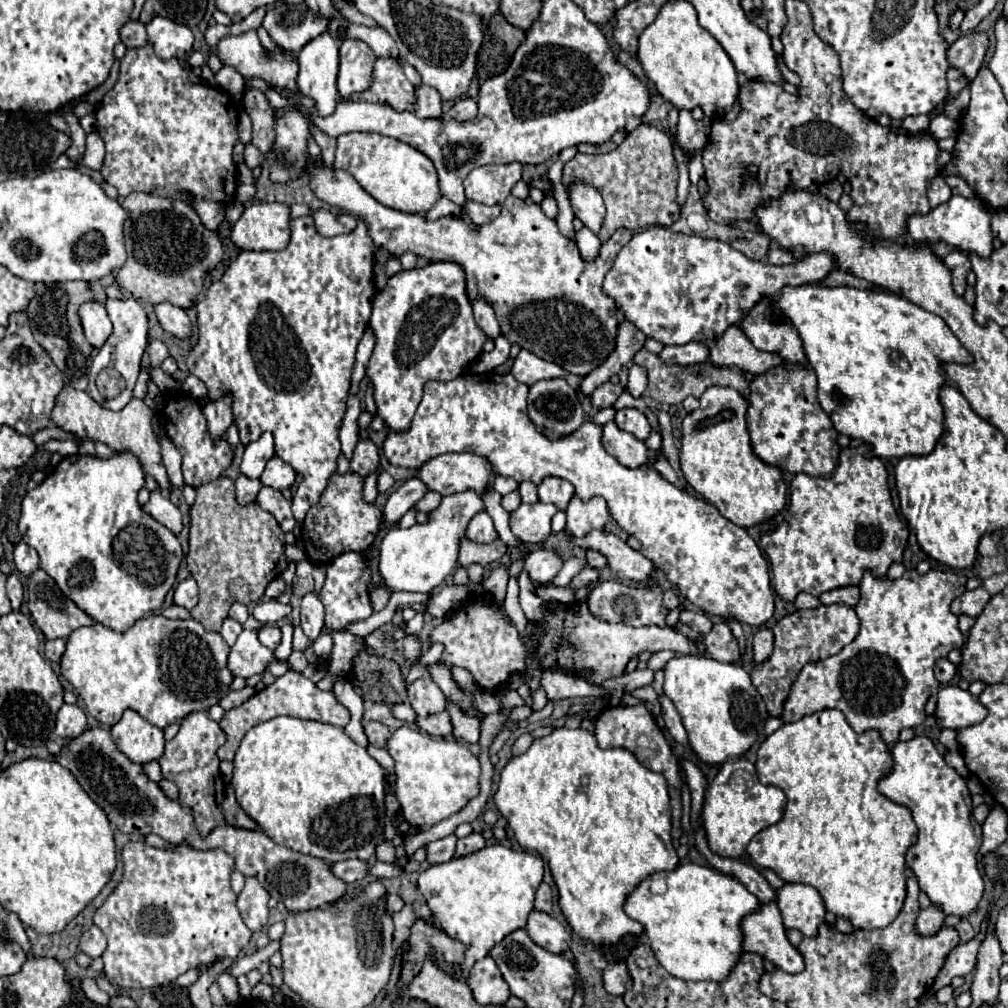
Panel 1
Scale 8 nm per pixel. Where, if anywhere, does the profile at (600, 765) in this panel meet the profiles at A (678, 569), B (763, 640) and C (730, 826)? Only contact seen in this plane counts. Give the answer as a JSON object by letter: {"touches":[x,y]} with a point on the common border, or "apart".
{"A":"apart","B":"apart","C":"apart"}

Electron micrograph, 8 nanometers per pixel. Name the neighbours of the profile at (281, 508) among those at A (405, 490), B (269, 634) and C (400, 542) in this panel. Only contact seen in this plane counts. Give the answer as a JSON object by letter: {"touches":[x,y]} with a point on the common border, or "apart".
{"A":"apart","B":"apart","C":"apart"}

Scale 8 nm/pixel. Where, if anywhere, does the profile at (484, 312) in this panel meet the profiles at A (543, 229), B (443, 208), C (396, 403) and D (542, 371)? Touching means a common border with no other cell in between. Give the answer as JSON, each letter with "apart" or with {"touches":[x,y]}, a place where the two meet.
{"A":{"touches":[492,311]},"B":"apart","C":{"touches":[475,321]},"D":"apart"}

